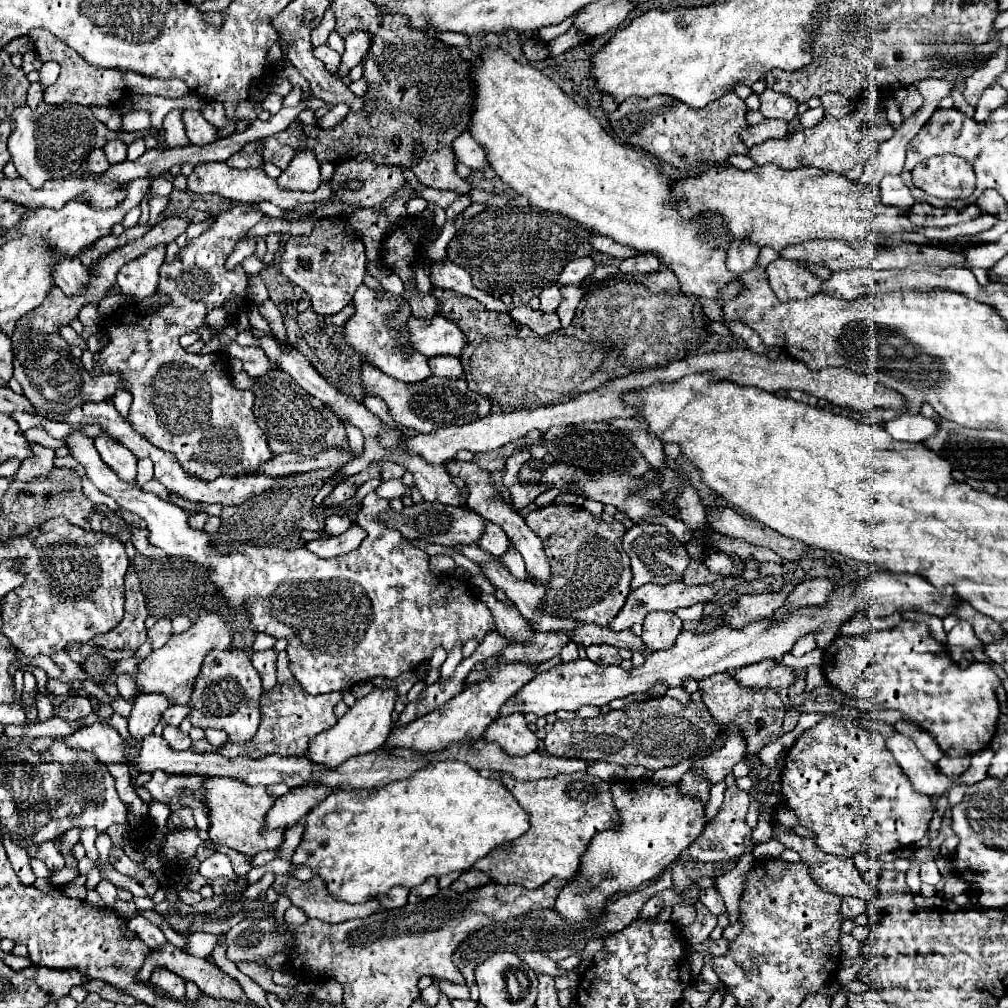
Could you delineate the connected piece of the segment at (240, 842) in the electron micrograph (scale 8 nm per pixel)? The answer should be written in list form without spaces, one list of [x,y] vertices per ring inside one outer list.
[[[209,777],[201,783],[203,791],[203,805],[207,809],[211,827],[209,837],[221,845],[227,845],[239,853],[259,853],[265,849],[277,849],[283,843],[283,831],[267,831],[261,833],[265,823],[265,813],[273,805],[273,797],[267,795],[265,787],[249,787],[243,783],[237,783],[237,779],[229,777]]]

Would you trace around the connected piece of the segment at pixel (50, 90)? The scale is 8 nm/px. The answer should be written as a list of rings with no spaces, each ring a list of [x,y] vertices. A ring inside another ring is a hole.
[[[31,31],[29,33],[33,43],[35,43],[35,51],[41,57],[42,62],[55,61],[60,67],[59,79],[45,89],[45,101],[51,105],[61,105],[67,101],[79,103],[79,105],[87,105],[87,107],[109,107],[109,105],[117,105],[121,101],[121,95],[125,95],[125,83],[121,73],[115,69],[99,69],[93,67],[89,63],[85,63],[85,59],[73,51],[67,43],[63,43],[61,39],[57,39],[55,35],[51,35],[49,31]]]

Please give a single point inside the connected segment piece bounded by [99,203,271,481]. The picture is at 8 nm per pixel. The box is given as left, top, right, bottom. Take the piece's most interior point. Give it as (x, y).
(184, 403)

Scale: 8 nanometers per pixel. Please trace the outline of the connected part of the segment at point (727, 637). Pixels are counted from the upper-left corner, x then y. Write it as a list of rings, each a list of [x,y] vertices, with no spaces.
[[[873,573],[863,583],[853,583],[849,587],[837,587],[829,601],[823,607],[805,607],[801,611],[793,611],[793,615],[785,617],[779,625],[771,625],[769,619],[753,621],[745,625],[741,631],[731,627],[717,627],[713,635],[689,635],[689,631],[681,631],[677,643],[669,651],[655,651],[645,655],[645,663],[641,667],[633,667],[631,671],[621,669],[619,665],[603,665],[593,663],[589,659],[577,659],[571,663],[559,663],[557,667],[537,675],[531,683],[525,683],[501,709],[501,715],[509,713],[535,713],[537,717],[545,717],[559,709],[577,711],[581,705],[597,705],[603,707],[613,699],[627,697],[631,693],[645,693],[655,685],[665,687],[683,687],[687,679],[701,681],[719,671],[733,671],[751,663],[759,663],[765,659],[781,659],[783,653],[791,651],[795,641],[807,633],[815,633],[817,645],[827,649],[829,643],[839,635],[839,627],[853,617],[855,611],[867,611],[871,617],[885,617],[895,611],[921,611],[935,617],[957,615],[967,619],[975,635],[981,643],[993,643],[1005,635],[1001,625],[975,611],[967,601],[961,601],[955,593],[955,587],[935,587],[921,575],[905,575],[905,573]]]

